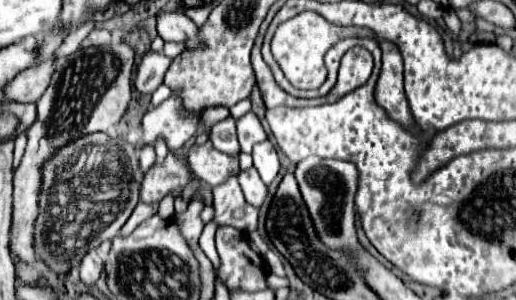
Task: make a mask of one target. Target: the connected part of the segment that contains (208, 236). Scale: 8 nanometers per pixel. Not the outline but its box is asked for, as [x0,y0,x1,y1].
[200,223,218,267]

